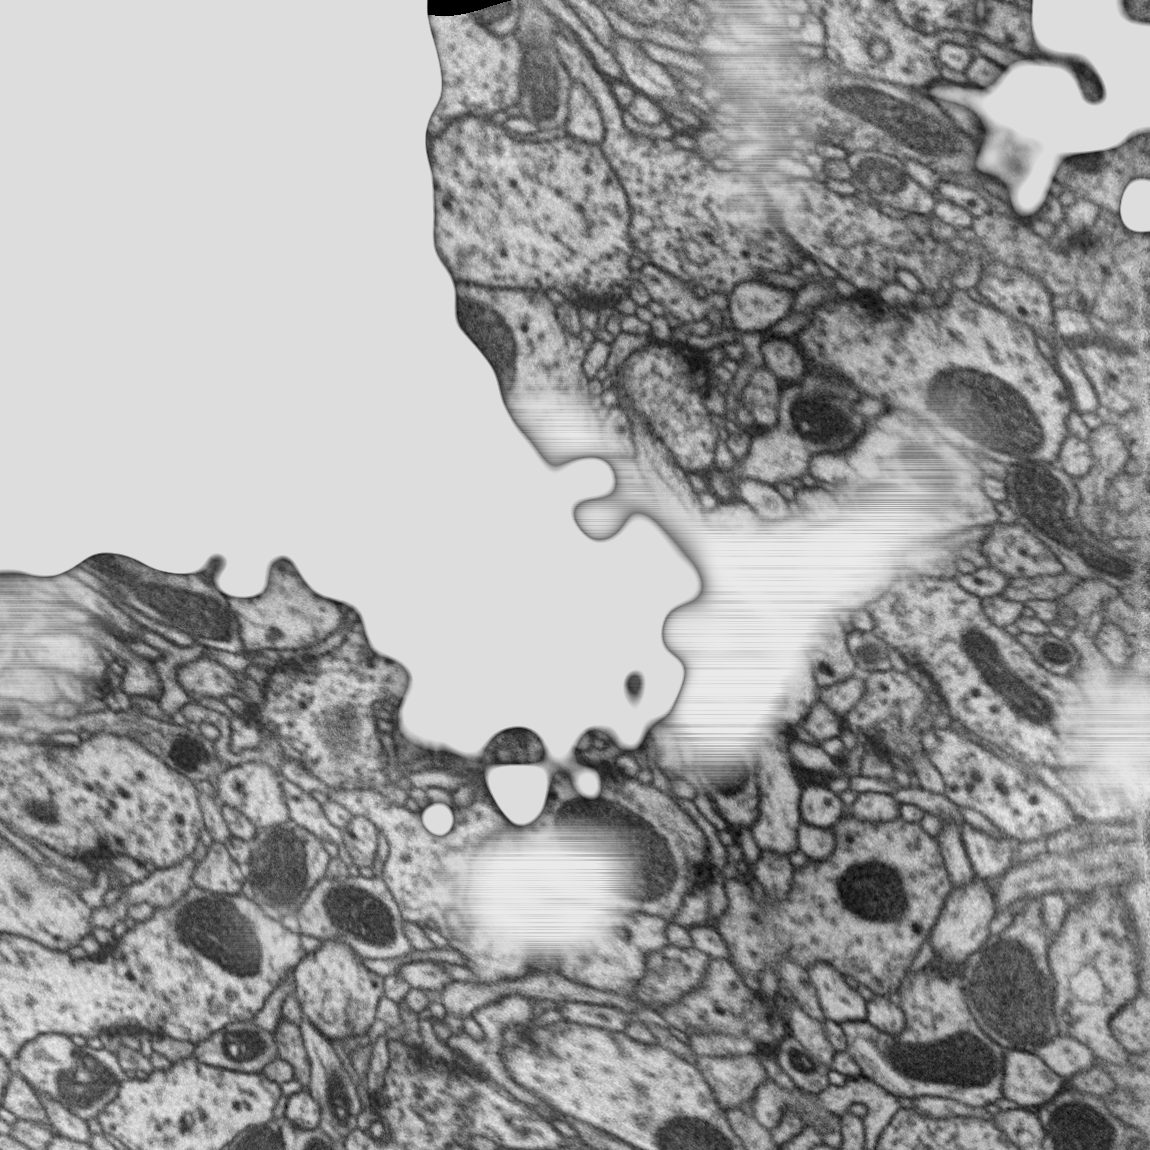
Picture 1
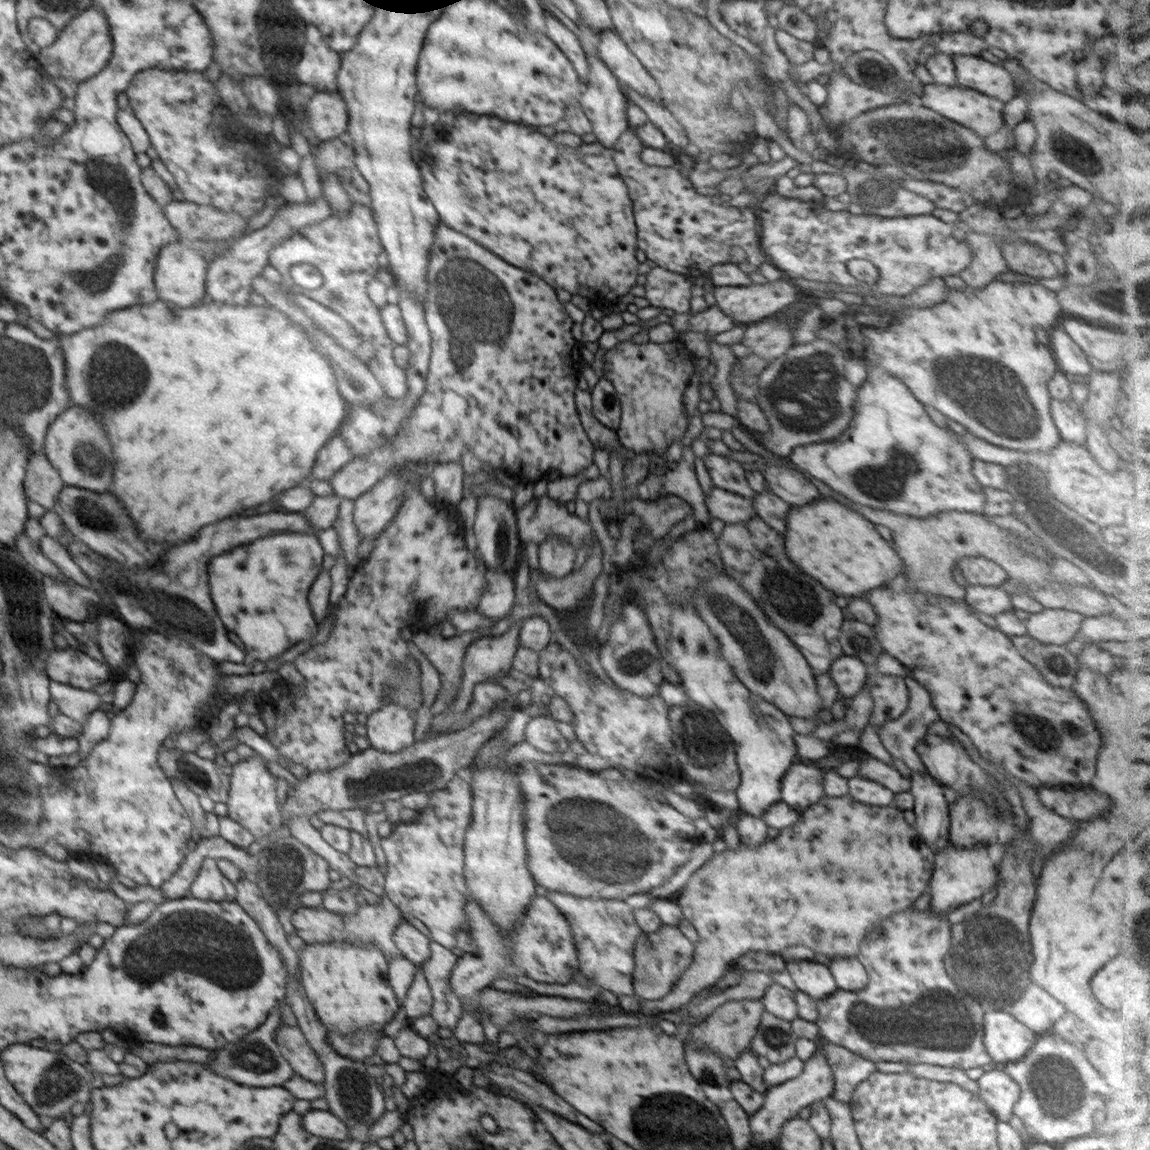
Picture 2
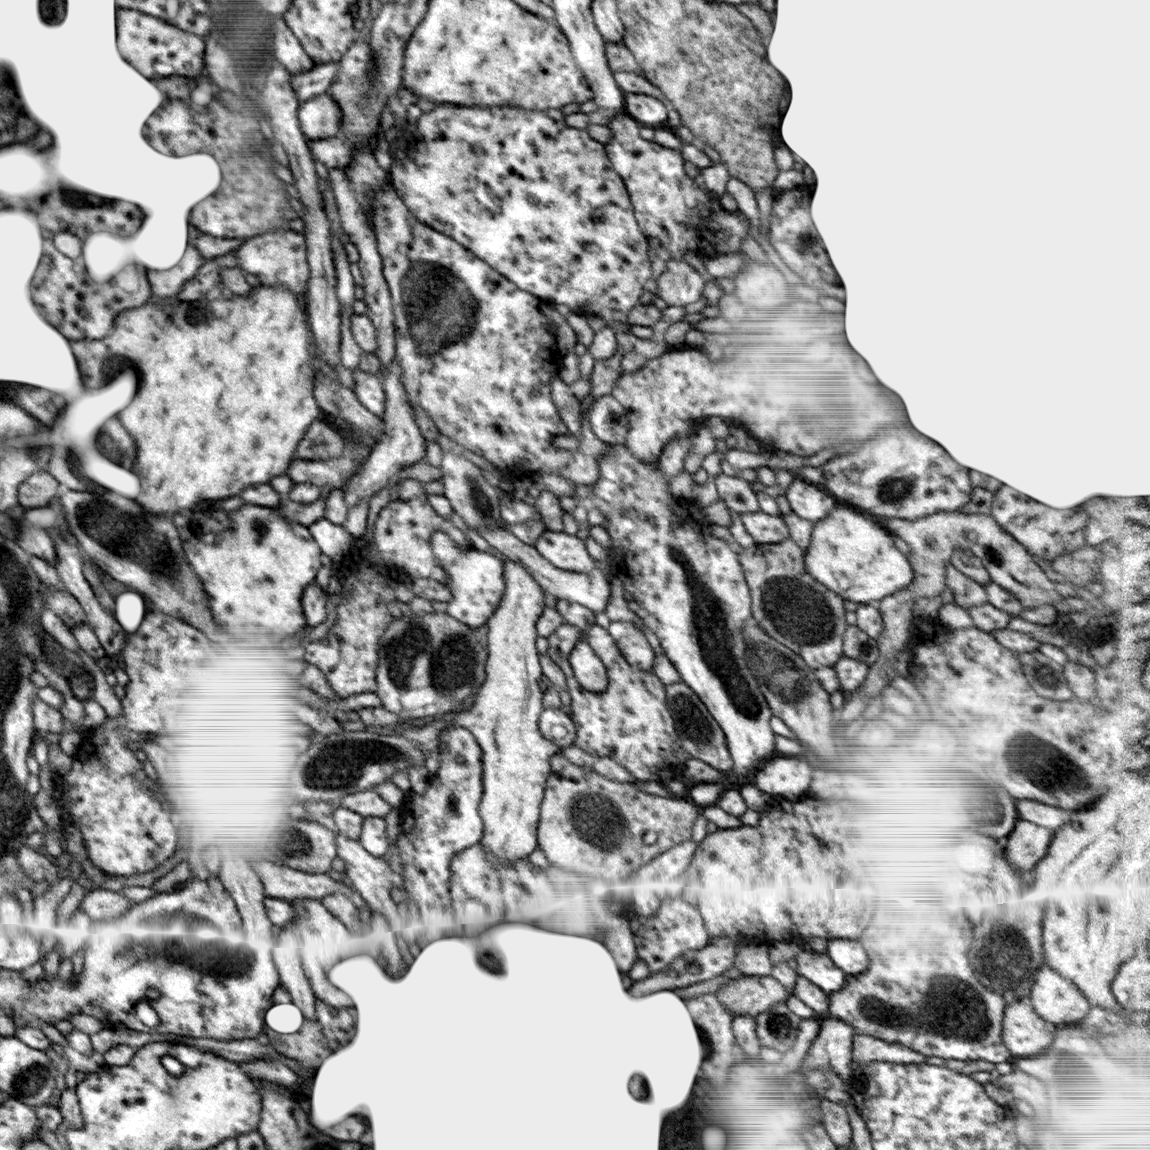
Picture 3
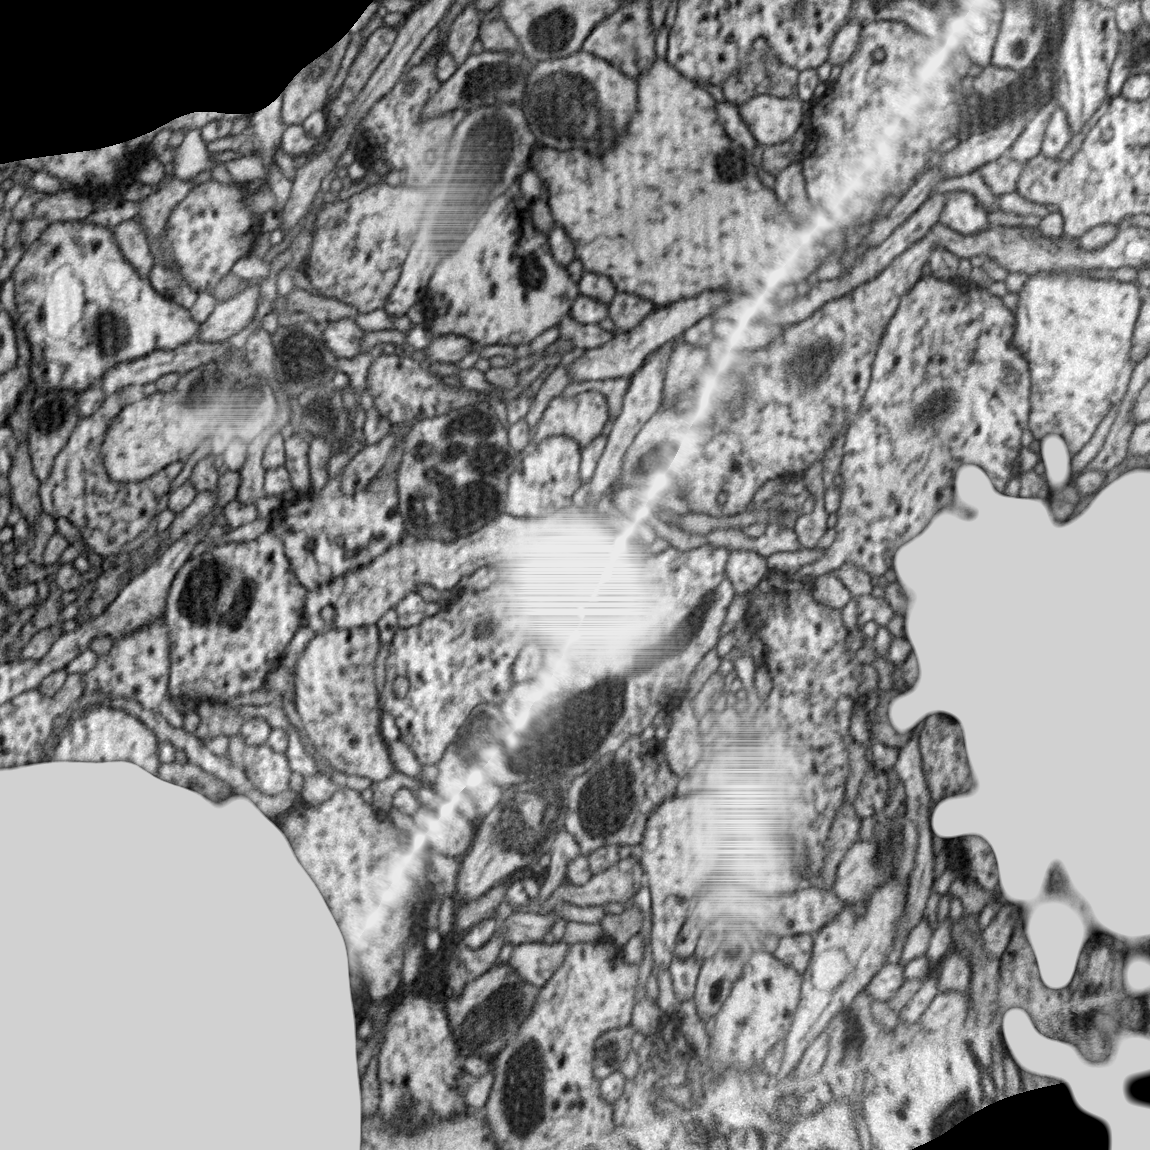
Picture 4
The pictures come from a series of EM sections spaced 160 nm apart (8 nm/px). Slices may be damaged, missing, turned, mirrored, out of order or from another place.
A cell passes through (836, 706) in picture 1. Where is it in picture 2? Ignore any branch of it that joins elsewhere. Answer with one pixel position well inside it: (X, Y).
(849, 674)

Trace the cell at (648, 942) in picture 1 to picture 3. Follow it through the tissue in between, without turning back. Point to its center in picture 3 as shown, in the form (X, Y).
(611, 906)

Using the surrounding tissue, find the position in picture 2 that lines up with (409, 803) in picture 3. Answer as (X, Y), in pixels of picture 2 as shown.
(396, 820)

